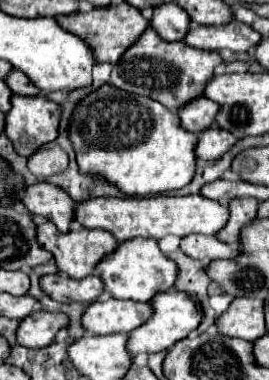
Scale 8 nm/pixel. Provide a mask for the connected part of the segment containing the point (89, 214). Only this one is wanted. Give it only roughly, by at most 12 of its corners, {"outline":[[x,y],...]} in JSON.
{"outline":[[194,196],[88,198],[74,220],[118,242],[216,234],[228,208]]}

